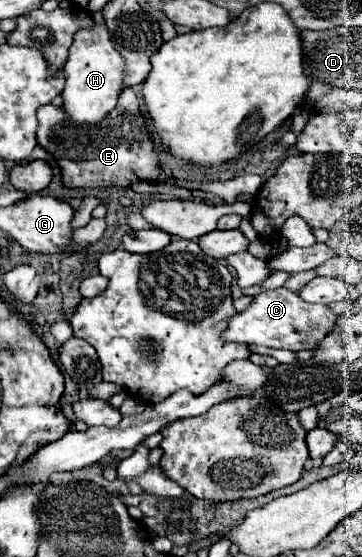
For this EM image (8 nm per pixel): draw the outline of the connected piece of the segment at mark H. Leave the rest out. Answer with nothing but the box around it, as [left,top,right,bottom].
[62,22,126,124]

